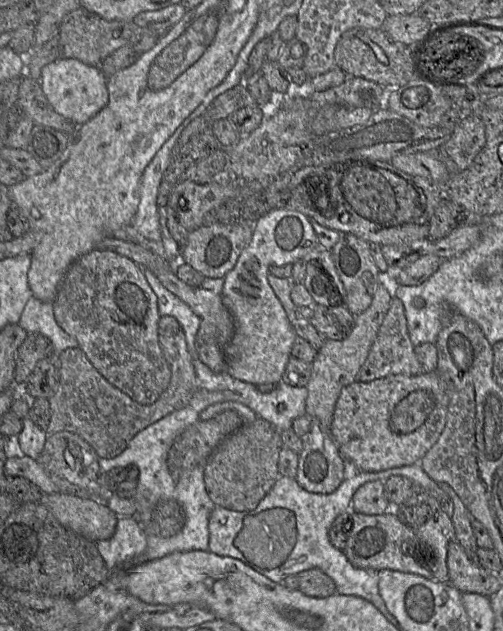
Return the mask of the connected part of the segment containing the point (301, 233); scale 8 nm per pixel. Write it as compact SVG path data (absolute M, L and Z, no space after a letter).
M274 209L258 219L250 243L241 252L236 265L224 277L222 301L234 321L234 335L225 350L226 372L233 378L251 383L277 384L282 381L296 333L286 312L268 282L269 266L284 266L312 254L318 249L318 239L309 218L300 212Z

